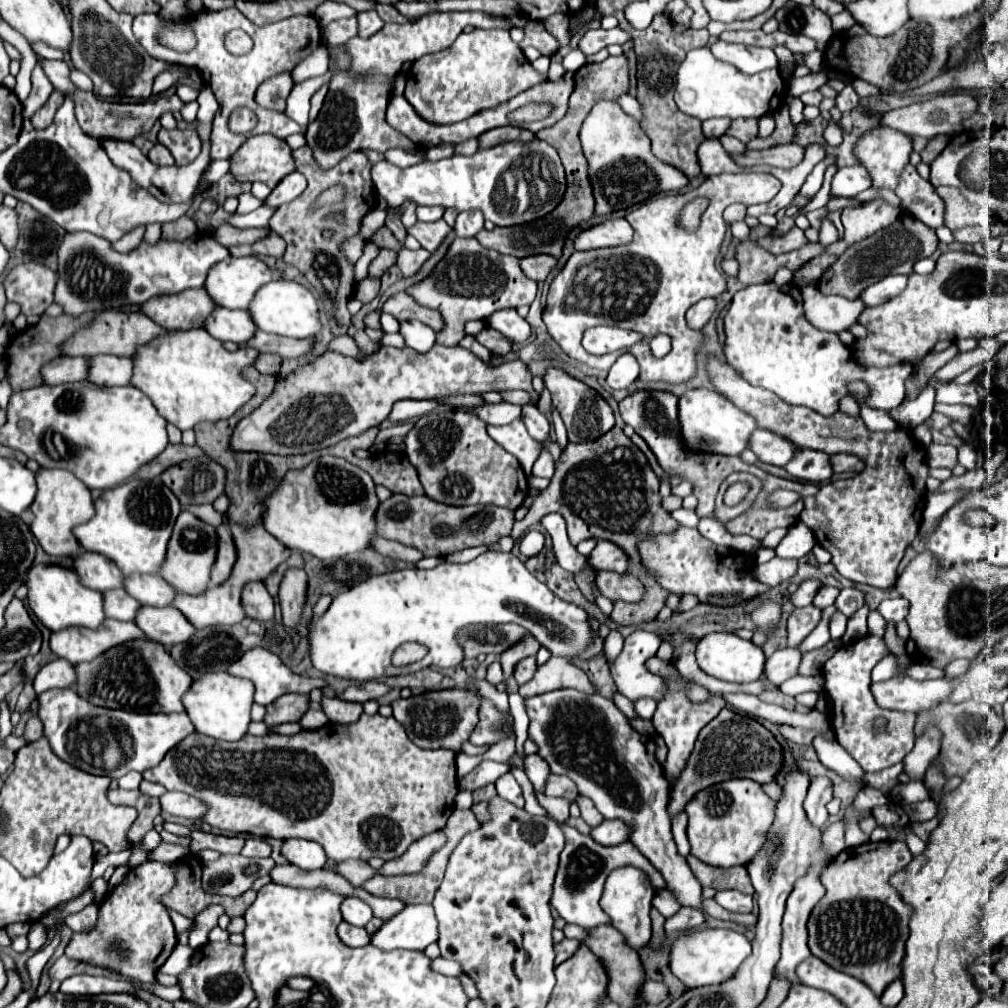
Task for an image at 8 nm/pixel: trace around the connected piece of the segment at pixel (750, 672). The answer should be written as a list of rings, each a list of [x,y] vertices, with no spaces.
[[[710,633],[696,643],[696,659],[704,673],[732,683],[752,683],[758,681],[766,671],[766,655],[762,647],[752,641],[740,639],[734,633]]]

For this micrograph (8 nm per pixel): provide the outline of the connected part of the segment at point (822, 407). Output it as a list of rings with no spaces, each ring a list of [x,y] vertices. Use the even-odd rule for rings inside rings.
[[[762,283],[740,289],[730,303],[724,331],[726,359],[750,385],[764,387],[790,405],[804,405],[822,415],[838,411],[838,401],[848,393],[846,385],[854,379],[872,385],[872,407],[890,411],[904,401],[904,381],[914,371],[910,363],[890,367],[866,367],[858,363],[850,347],[836,333],[820,331],[806,321],[800,289],[792,283],[786,287]]]

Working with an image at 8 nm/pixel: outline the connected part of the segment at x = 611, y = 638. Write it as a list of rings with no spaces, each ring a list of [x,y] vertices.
[[[612,631],[604,641],[604,653],[608,661],[612,663],[620,655],[620,651],[622,651],[622,635],[618,631]]]

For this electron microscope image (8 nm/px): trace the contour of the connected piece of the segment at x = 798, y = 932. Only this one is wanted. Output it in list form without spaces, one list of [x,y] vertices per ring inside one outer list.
[[[824,863],[822,865],[814,865],[814,869],[810,869],[810,873],[806,873],[806,877],[798,879],[788,901],[786,901],[786,913],[784,913],[784,921],[782,921],[782,943],[780,943],[780,959],[774,967],[774,977],[778,979],[786,979],[790,985],[798,985],[800,979],[796,975],[796,965],[804,959],[808,959],[812,953],[806,945],[806,939],[808,939],[808,933],[806,933],[806,921],[808,921],[808,915],[810,915],[810,909],[816,905],[816,901],[820,901],[820,897],[824,895],[824,887],[820,885],[820,871],[824,869]]]

